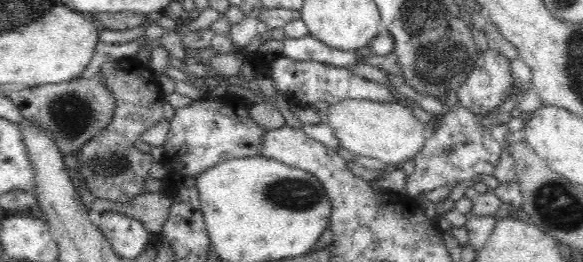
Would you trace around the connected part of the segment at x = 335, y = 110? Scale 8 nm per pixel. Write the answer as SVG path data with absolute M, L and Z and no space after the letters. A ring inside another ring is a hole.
M343 100L328 106L327 123L334 130L338 144L354 155L375 158L397 165L411 161L423 148L427 133L413 111L401 103Z

